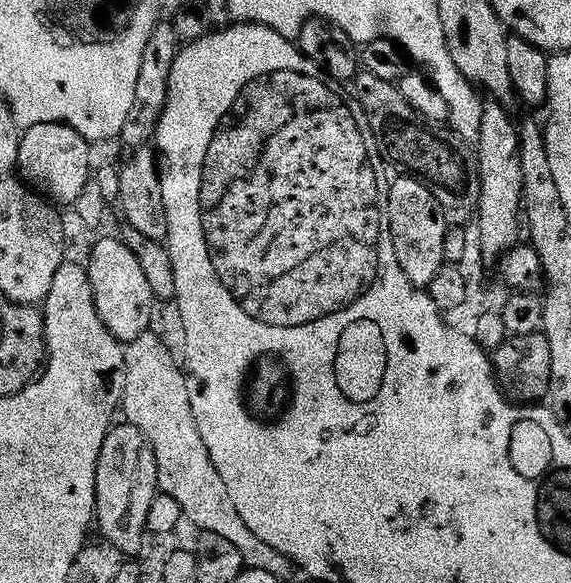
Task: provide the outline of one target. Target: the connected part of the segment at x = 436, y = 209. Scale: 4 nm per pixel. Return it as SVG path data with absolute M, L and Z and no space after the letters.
M402 177L406 179L394 179L390 185L390 200L386 206L386 216L390 219L390 236L392 245L396 249L396 261L400 261L400 269L412 281L414 286L423 289L429 288L432 277L446 263L445 239L448 228L448 221L444 212L443 204L439 203L433 191L417 177Z

